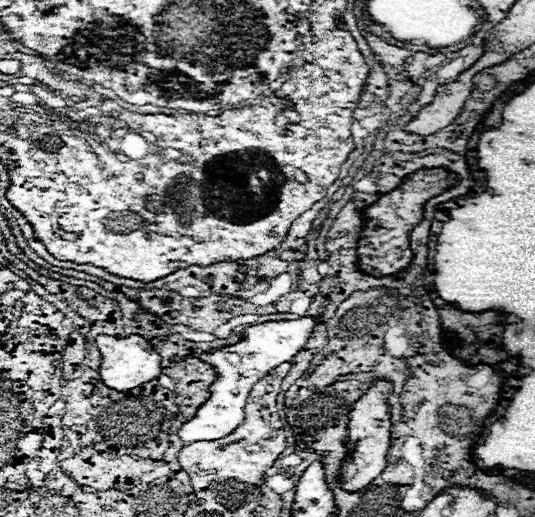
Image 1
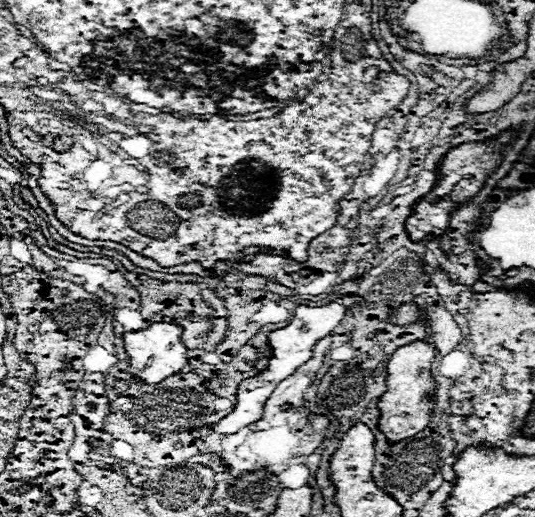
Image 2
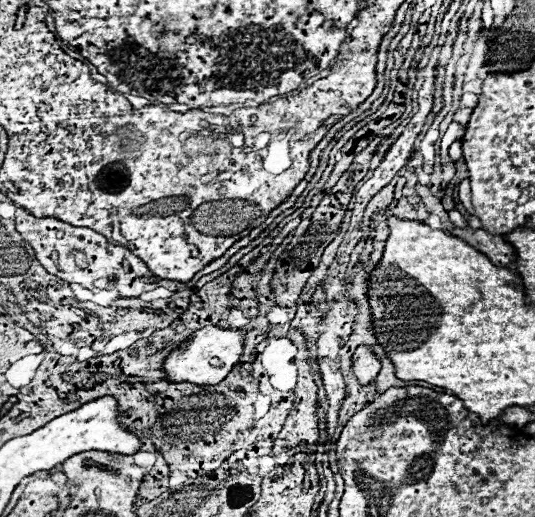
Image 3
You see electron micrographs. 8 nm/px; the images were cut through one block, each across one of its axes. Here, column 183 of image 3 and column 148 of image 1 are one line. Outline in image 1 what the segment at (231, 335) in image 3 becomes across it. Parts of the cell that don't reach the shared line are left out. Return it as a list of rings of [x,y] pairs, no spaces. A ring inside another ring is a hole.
[[[100,334],[94,338],[100,356],[102,356],[102,364],[100,364],[100,380],[118,392],[126,392],[132,388],[138,388],[154,378],[158,378],[162,374],[160,368],[160,356],[156,354],[156,350],[142,338],[142,336],[126,336],[126,338],[118,338],[118,336],[106,336]]]

